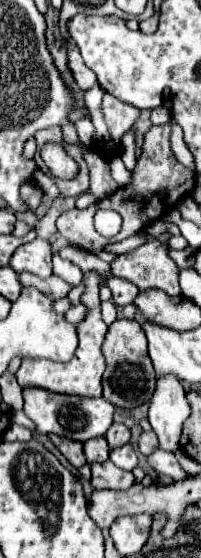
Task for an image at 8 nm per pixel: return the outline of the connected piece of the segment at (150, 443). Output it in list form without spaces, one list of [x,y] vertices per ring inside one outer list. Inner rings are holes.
[[[142,432],[140,436],[140,452],[146,456],[158,448],[158,438],[154,432]]]

